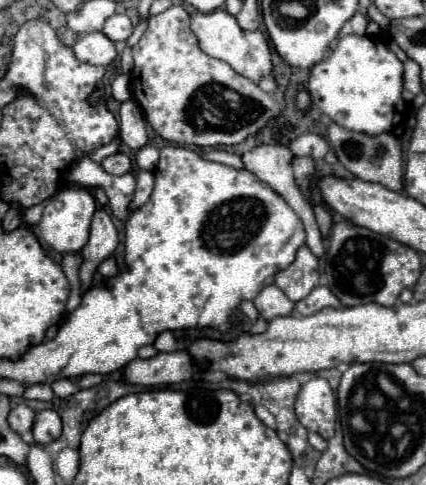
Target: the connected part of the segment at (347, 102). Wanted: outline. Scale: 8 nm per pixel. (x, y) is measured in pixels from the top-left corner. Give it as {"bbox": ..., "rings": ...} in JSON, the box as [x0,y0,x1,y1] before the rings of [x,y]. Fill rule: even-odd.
{"bbox":[307,36,407,136],"rings":[[[341,36],[335,50],[311,68],[307,84],[313,104],[341,128],[377,136],[391,132],[403,120],[407,102],[403,100],[403,62],[375,38]]]}

